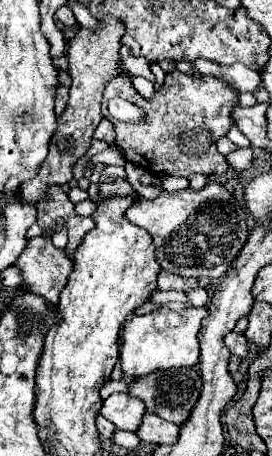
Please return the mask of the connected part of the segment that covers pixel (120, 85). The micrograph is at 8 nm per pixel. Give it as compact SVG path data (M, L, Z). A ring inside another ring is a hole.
M174 70L174 72L166 74L166 82L162 84L160 92L156 92L150 100L146 100L134 90L128 74L120 74L120 76L114 76L114 80L110 80L110 84L106 84L106 88L104 88L104 100L102 100L104 118L110 118L106 104L114 96L126 98L128 102L144 108L146 118L148 118L144 124L126 124L126 122L120 122L114 118L116 144L124 152L128 162L142 164L154 176L186 176L186 178L190 178L192 174L214 174L216 176L216 174L224 174L228 170L226 158L216 150L216 140L226 136L234 124L230 114L238 104L238 92L234 88L230 88L224 80L214 78L214 76L196 78L196 76L188 76L188 74Z

